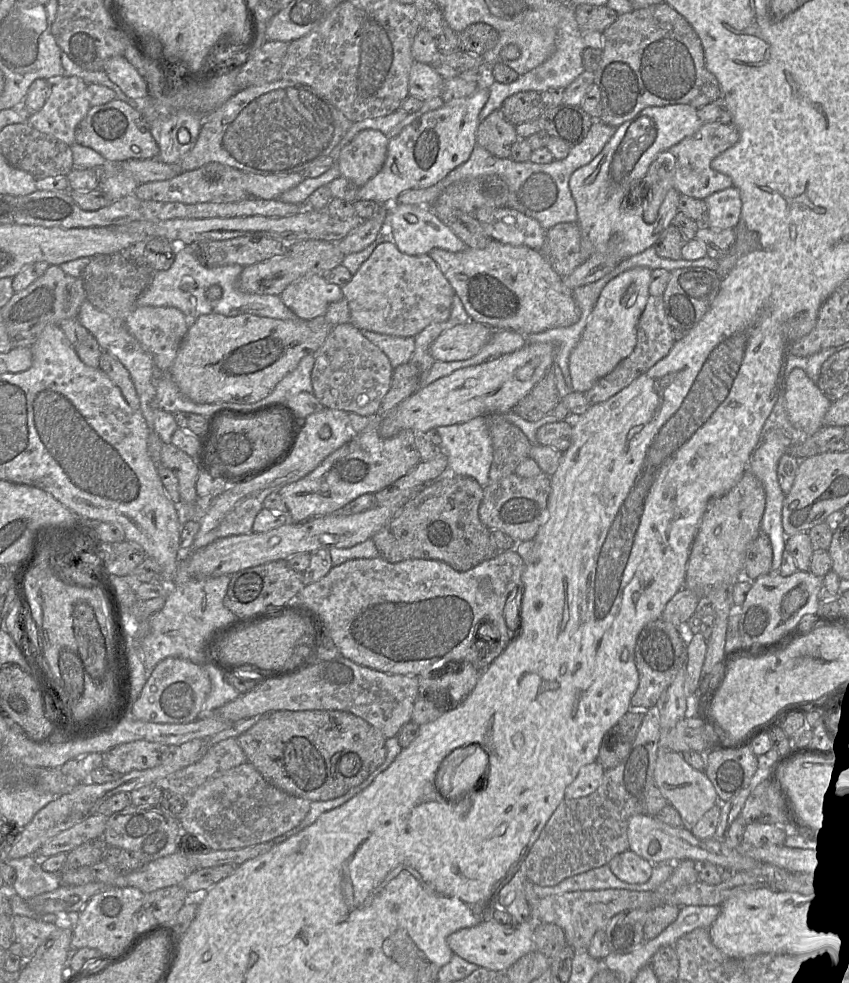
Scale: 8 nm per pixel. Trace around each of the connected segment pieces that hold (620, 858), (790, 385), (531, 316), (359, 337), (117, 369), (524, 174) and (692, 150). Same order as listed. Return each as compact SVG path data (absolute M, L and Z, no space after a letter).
M629 849L613 857L608 865L617 878L631 884L647 882L654 866Z
M794 368L786 378L783 392L790 422L810 437L823 427L823 419L831 401L801 368Z
M491 240L483 249L467 248L460 252L450 252L434 248L429 252L440 270L460 298L471 320L483 323L493 330L511 330L528 336L548 329L567 327L576 323L581 315L573 291L564 283L539 250L527 246L512 246Z
M352 324L334 326L321 348L313 354L313 394L324 407L372 417L390 389L393 368L388 357Z
M102 351L99 368L120 389L128 405L134 409L140 409L140 401L128 370L123 364L109 353Z
M594 121L586 137L570 149L568 156L562 160L539 164L531 161L516 162L510 158L498 158L489 151L476 144L469 159L452 170L446 177L435 185L424 189L410 189L401 193L396 199L398 204L413 204L432 206L444 190L458 182L484 175L497 175L509 187L507 207L515 209L531 218L549 230L559 223L577 222L577 207L569 188L569 179L578 168L590 163L611 139L616 128L600 121Z
M709 122L703 123L701 128L692 136L689 136L678 144L672 146L664 153L669 153L663 158L663 165L669 164L669 171L672 173L672 188L676 189L681 195L690 196L697 199L706 199L711 194L733 186L732 179L711 167L711 162L719 154L734 146L739 140L739 132L732 123Z

